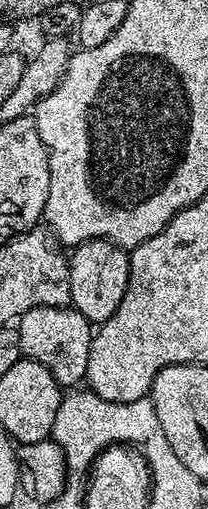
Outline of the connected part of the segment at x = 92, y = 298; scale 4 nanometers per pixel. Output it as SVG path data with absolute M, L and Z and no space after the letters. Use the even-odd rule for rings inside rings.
M108 238L86 240L74 247L67 255L72 309L82 312L82 316L86 316L93 324L110 320L110 316L118 312L122 296L126 296L126 284L130 276L129 257L125 247L114 244Z

